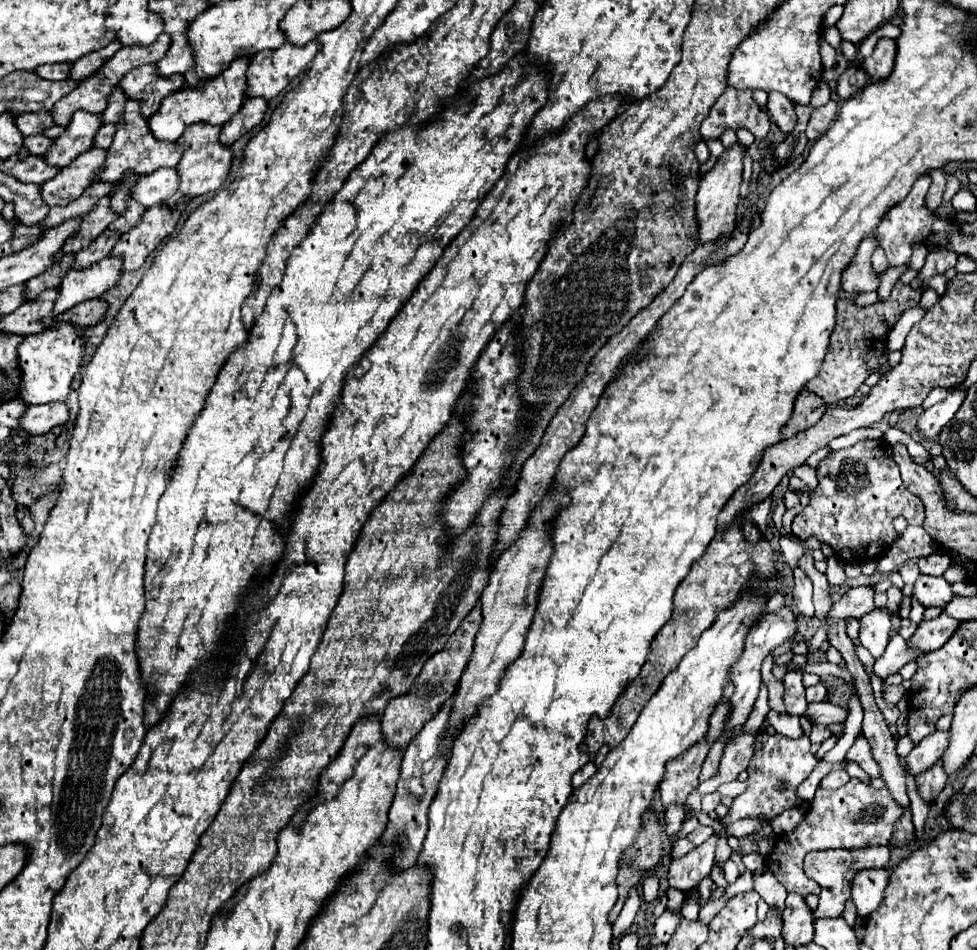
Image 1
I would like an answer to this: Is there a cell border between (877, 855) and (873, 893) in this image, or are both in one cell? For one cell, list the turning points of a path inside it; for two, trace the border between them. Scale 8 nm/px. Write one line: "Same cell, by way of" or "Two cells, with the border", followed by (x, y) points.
Two cells, with the border (852, 899), (852, 879), (853, 876), (857, 874), (857, 872), (860, 872), (862, 869), (869, 868), (889, 869)

